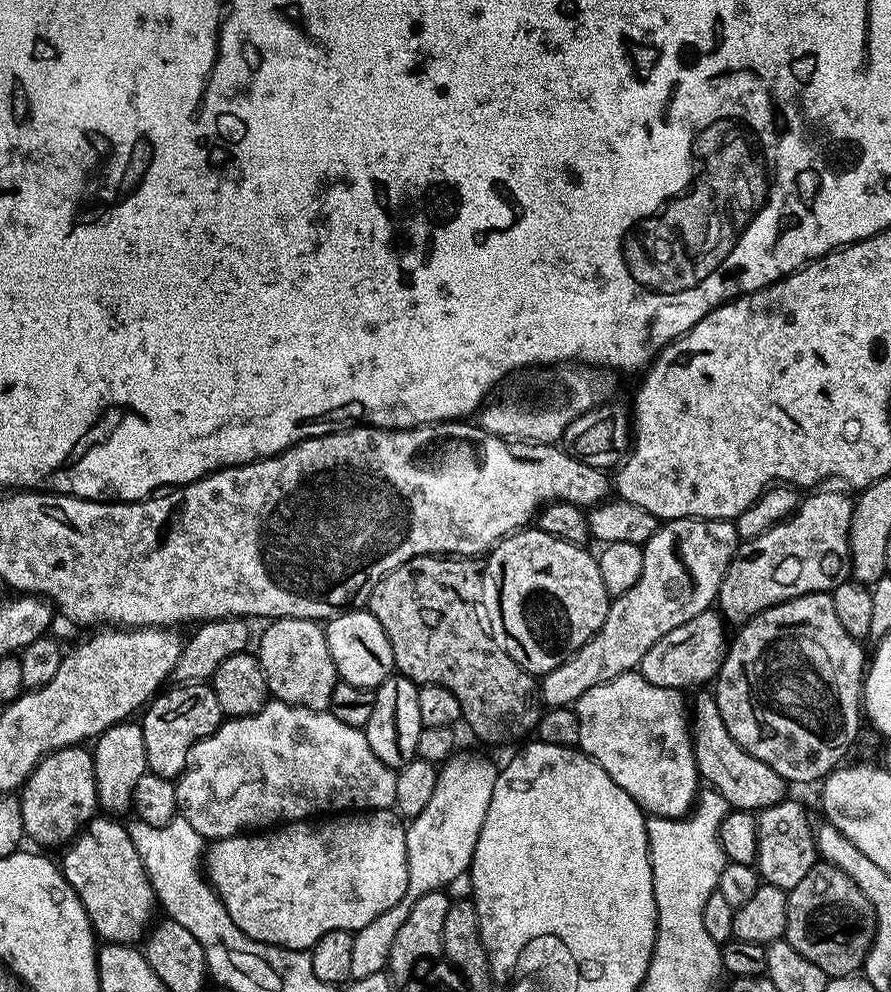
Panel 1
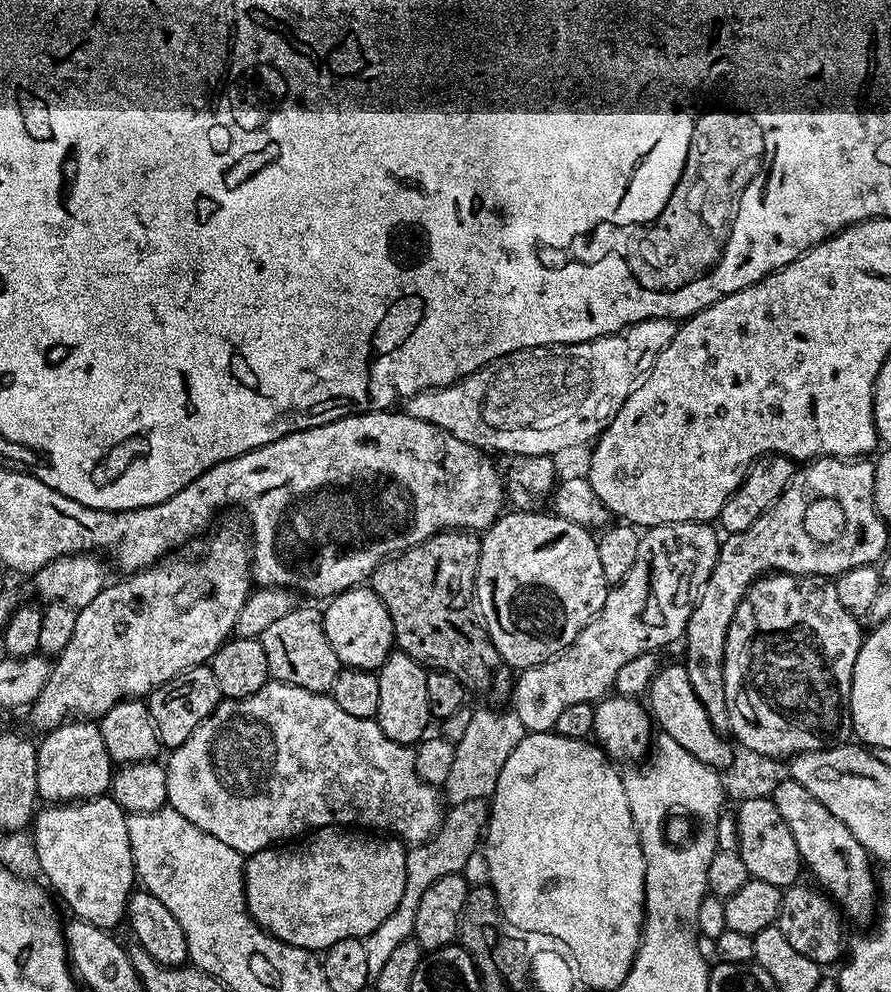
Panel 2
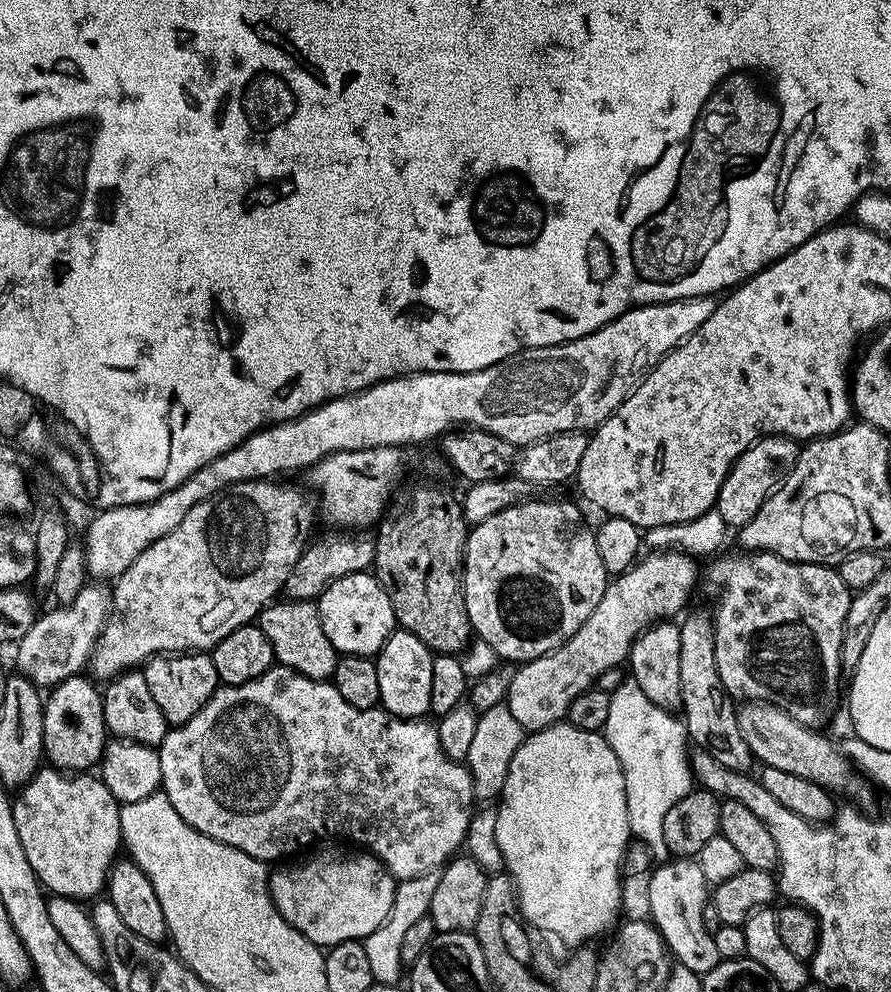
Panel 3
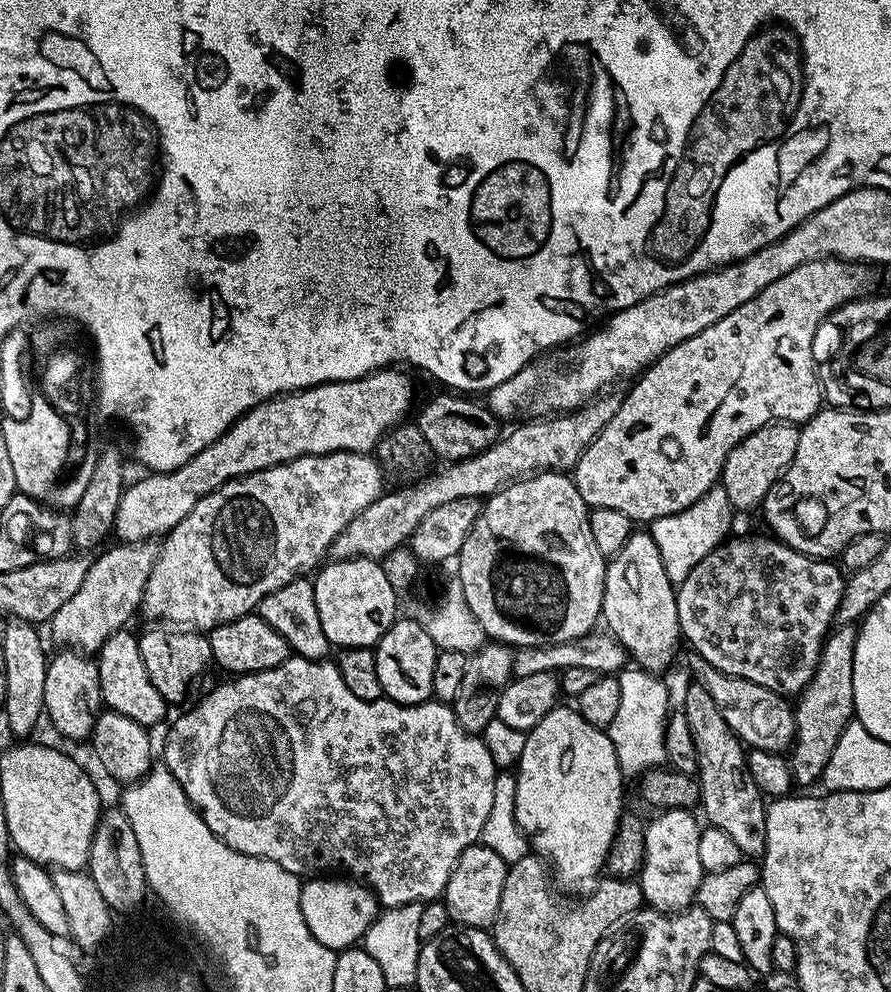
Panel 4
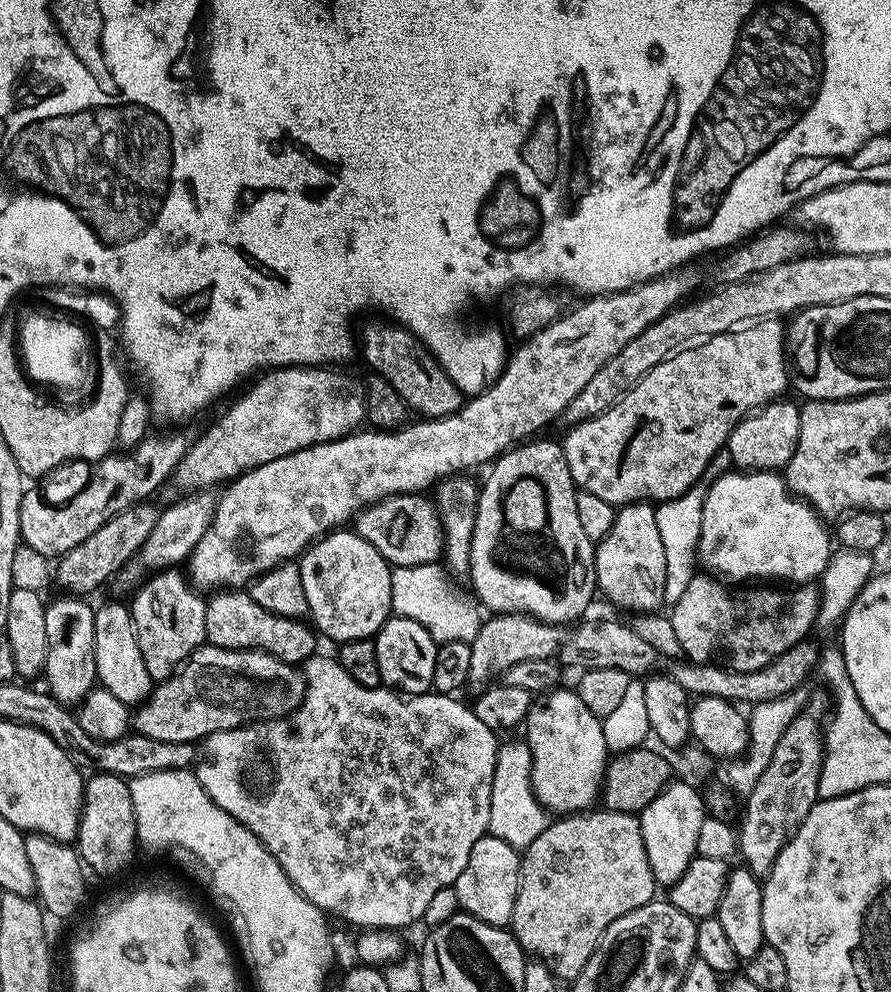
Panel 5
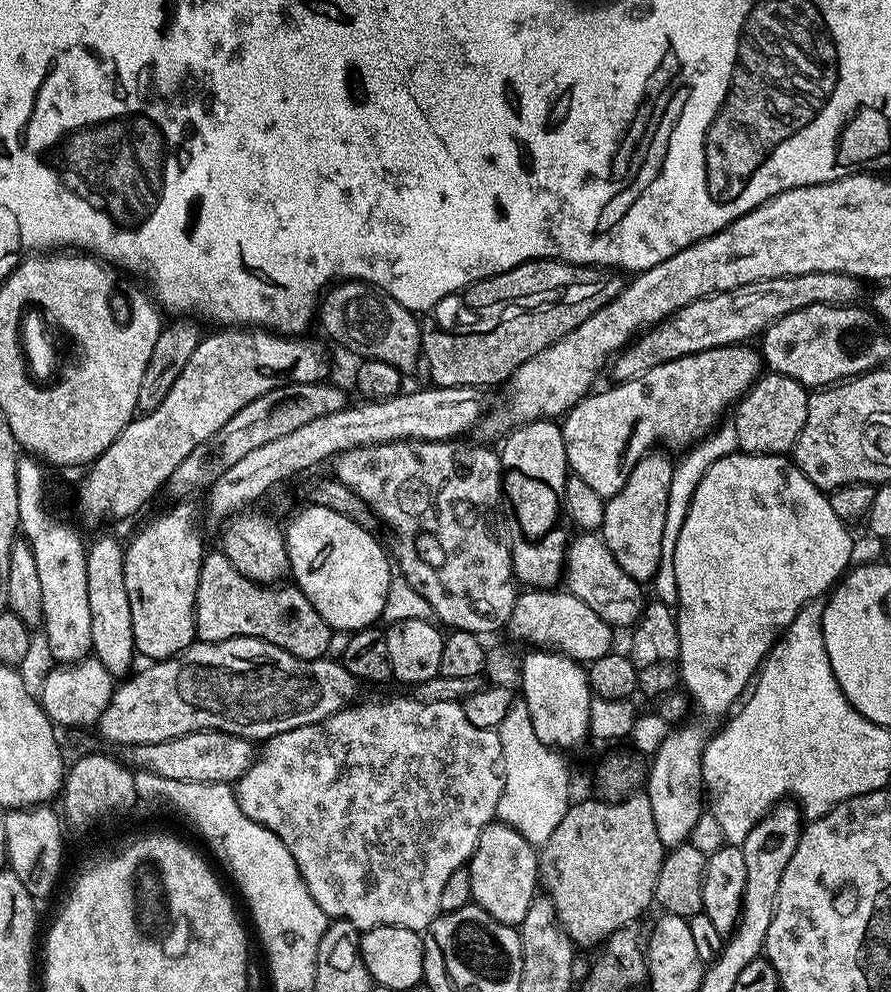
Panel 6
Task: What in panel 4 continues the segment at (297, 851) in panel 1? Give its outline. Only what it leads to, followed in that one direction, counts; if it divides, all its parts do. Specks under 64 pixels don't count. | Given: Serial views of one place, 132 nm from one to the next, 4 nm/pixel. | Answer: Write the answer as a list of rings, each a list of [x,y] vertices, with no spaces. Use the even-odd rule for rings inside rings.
[[[308,878],[300,885],[300,905],[306,926],[322,946],[343,950],[359,945],[378,915],[375,892],[351,878]]]

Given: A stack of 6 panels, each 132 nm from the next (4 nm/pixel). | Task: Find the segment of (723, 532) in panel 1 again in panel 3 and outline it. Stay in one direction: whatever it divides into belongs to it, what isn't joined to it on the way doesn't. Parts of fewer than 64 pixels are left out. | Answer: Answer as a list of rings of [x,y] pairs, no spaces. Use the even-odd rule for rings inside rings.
[[[652,550],[647,554],[648,557],[645,555],[637,559],[632,567],[621,572],[609,583],[608,588],[602,594],[602,602],[594,606],[590,618],[586,618],[586,622],[578,626],[578,630],[565,644],[538,658],[521,663],[516,668],[514,678],[508,687],[506,703],[515,721],[520,723],[524,730],[537,732],[548,728],[551,724],[561,723],[568,715],[570,702],[574,702],[578,694],[593,687],[599,676],[606,673],[606,670],[610,670],[611,667],[621,667],[627,661],[632,644],[645,628],[657,618],[679,617],[689,607],[687,606],[688,599],[691,598],[692,591],[696,588],[697,561],[687,552],[675,550]]]

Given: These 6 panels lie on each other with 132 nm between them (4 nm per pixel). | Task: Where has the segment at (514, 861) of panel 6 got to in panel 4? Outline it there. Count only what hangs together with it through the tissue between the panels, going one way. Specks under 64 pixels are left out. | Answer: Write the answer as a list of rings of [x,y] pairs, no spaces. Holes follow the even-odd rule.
[[[477,842],[470,845],[458,858],[458,862],[454,866],[454,870],[444,887],[442,899],[448,911],[449,921],[453,925],[465,928],[491,929],[498,914],[498,902],[502,902],[502,886],[506,883],[508,866],[506,862],[502,862],[502,858],[498,858],[498,854],[494,854],[494,850],[490,850],[484,844]]]

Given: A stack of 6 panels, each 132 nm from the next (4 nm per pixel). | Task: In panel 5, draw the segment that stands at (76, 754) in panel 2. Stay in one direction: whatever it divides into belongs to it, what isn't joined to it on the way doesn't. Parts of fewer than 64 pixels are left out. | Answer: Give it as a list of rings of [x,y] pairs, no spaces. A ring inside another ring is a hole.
[[[71,594],[61,595],[61,600],[46,607],[46,662],[42,673],[48,679],[47,691],[59,704],[79,706],[89,692],[97,687],[96,663],[94,662],[94,608],[84,598]]]

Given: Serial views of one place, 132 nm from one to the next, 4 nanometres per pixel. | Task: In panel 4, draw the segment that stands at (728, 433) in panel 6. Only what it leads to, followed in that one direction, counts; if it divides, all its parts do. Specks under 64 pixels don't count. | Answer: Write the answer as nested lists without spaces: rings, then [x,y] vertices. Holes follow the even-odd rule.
[[[717,482],[686,510],[651,521],[652,537],[662,554],[666,574],[672,579],[673,585],[680,585],[688,577],[690,570],[694,570],[694,566],[698,566],[698,562],[706,558],[706,554],[710,554],[719,544],[729,539],[732,516],[734,517],[734,509],[730,498],[726,498],[723,483]]]

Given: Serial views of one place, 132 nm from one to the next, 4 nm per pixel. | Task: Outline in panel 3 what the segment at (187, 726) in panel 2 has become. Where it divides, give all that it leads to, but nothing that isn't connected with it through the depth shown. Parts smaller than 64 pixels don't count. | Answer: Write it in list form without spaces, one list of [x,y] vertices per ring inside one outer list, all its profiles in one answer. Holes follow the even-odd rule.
[[[204,650],[154,656],[143,665],[142,671],[146,686],[150,686],[150,695],[158,702],[158,710],[162,710],[162,718],[166,718],[169,726],[190,722],[221,687],[218,670],[214,670],[212,657]]]

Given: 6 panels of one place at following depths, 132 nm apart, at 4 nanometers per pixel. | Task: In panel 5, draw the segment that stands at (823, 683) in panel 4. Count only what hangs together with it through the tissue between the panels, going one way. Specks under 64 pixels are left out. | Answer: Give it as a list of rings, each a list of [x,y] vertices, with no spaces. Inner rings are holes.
[[[824,691],[814,693],[809,700],[805,701],[803,708],[797,713],[796,717],[791,720],[788,724],[786,730],[783,732],[782,736],[778,740],[778,745],[774,748],[774,752],[771,754],[770,762],[767,764],[765,770],[763,770],[762,775],[758,778],[758,782],[754,784],[750,792],[747,793],[745,797],[746,800],[746,812],[739,817],[740,824],[738,823],[738,852],[742,857],[744,855],[743,863],[749,868],[749,870],[761,878],[767,876],[768,871],[771,870],[774,864],[774,858],[778,856],[782,850],[782,846],[786,846],[786,842],[791,838],[793,834],[798,830],[798,826],[802,821],[805,820],[806,814],[815,806],[816,801],[820,797],[820,780],[821,780],[821,766],[824,765],[824,739],[823,739],[823,729],[822,721],[827,715],[830,708],[830,698],[829,695]]]

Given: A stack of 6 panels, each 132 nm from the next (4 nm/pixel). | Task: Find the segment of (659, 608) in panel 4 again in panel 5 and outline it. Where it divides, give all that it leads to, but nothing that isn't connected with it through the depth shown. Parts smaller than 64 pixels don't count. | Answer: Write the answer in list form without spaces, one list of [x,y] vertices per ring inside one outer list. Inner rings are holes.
[[[648,502],[623,505],[610,534],[596,544],[596,587],[599,595],[631,614],[652,614],[664,604],[666,549],[658,535],[655,507]]]

